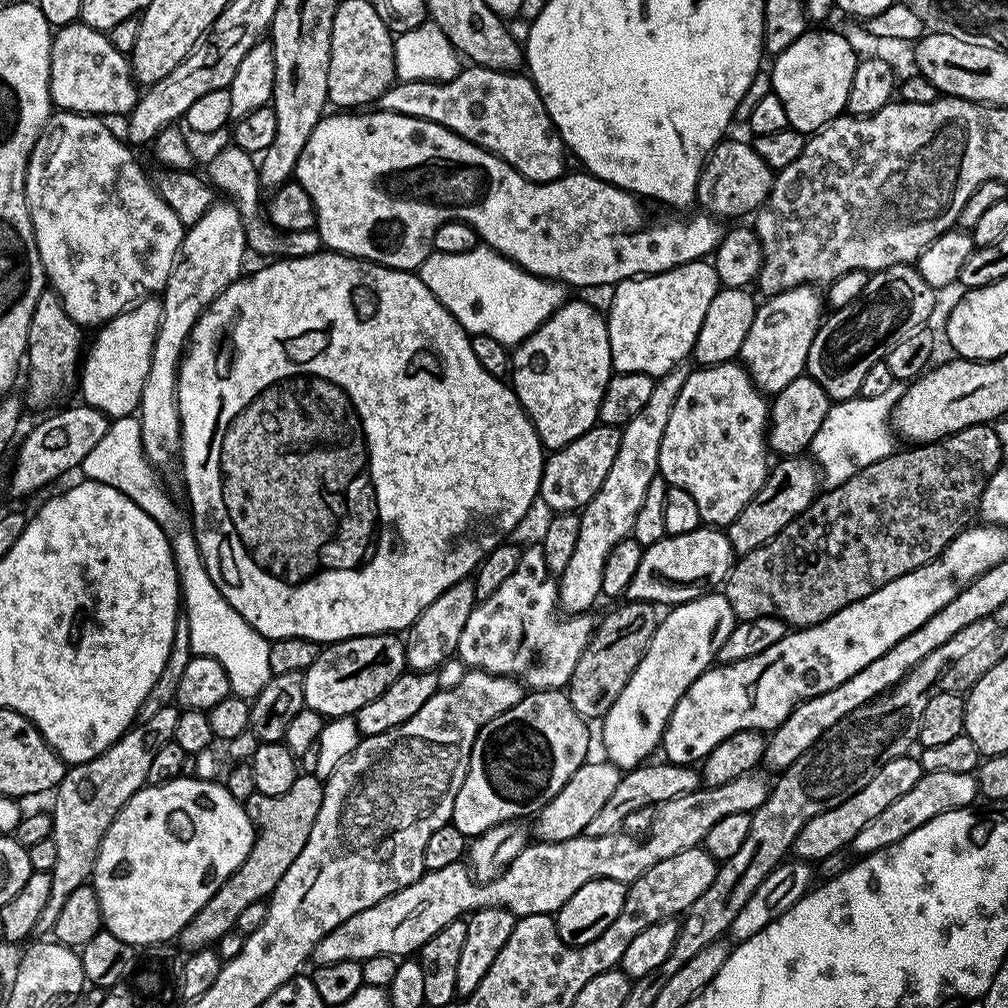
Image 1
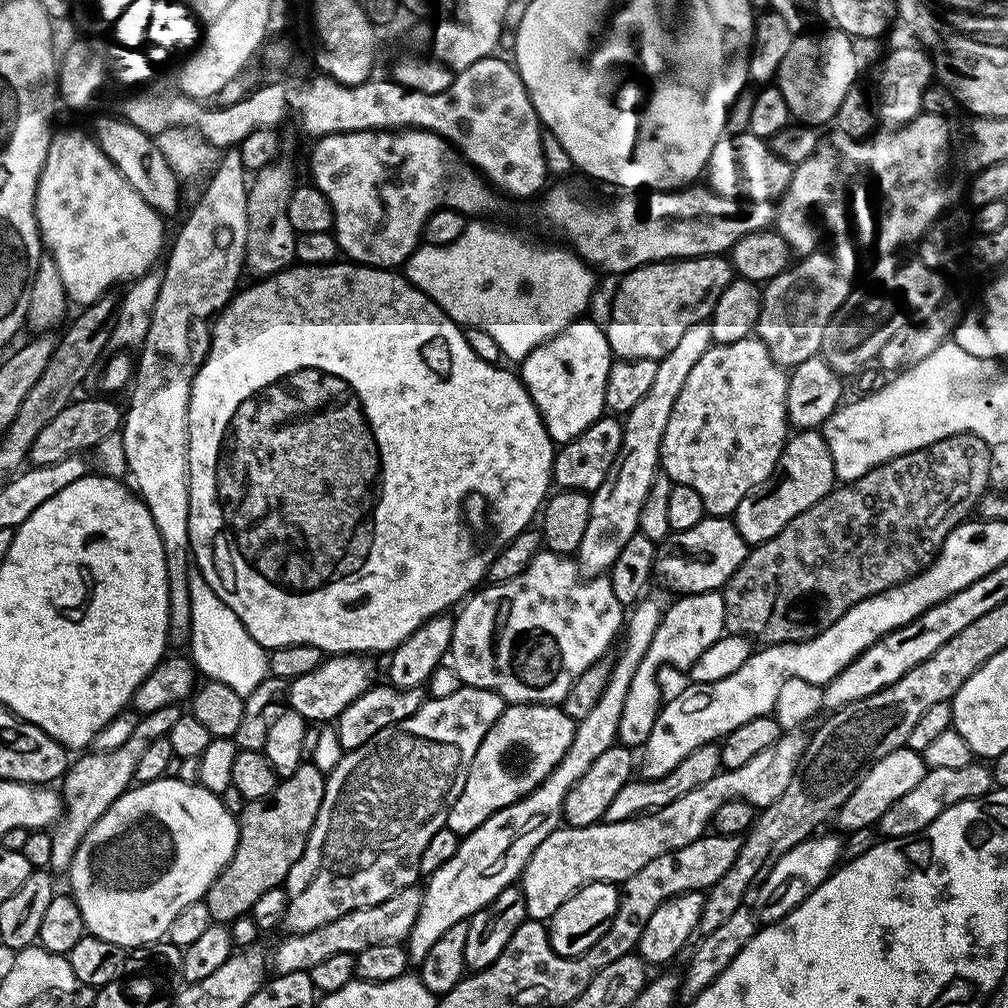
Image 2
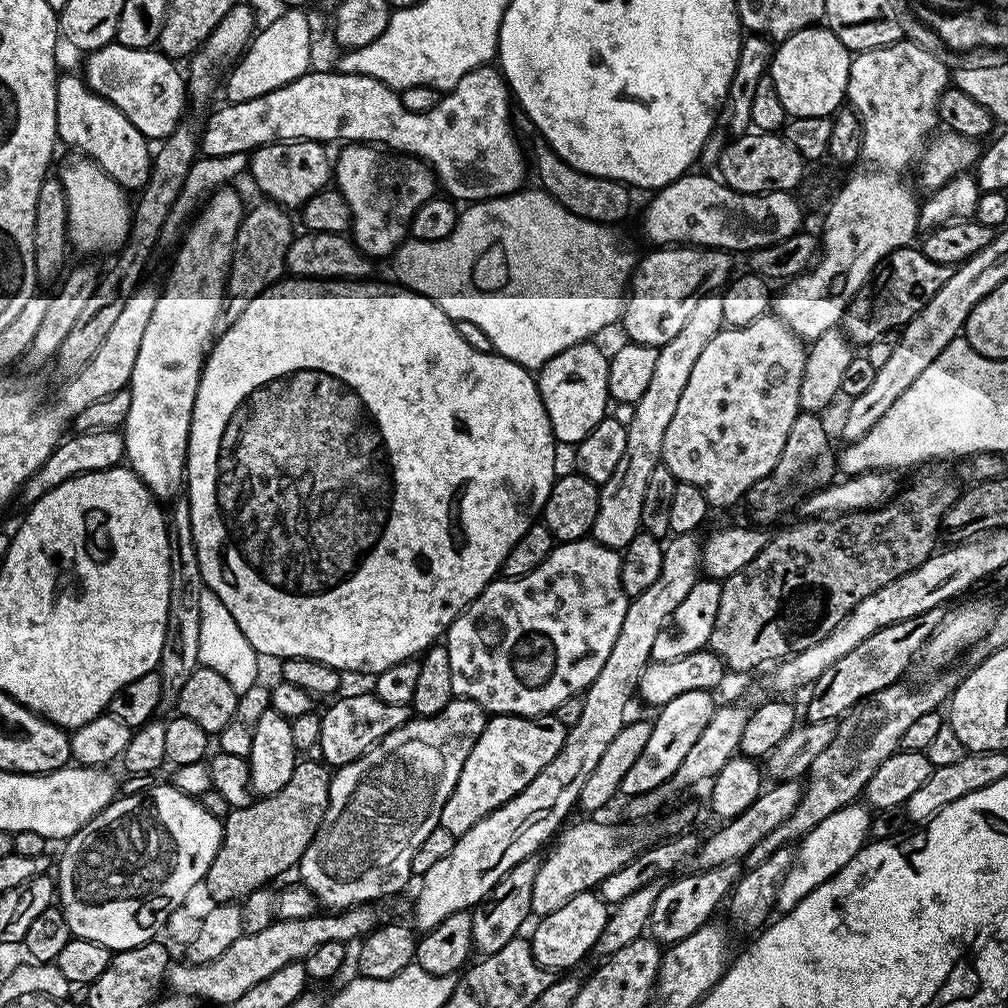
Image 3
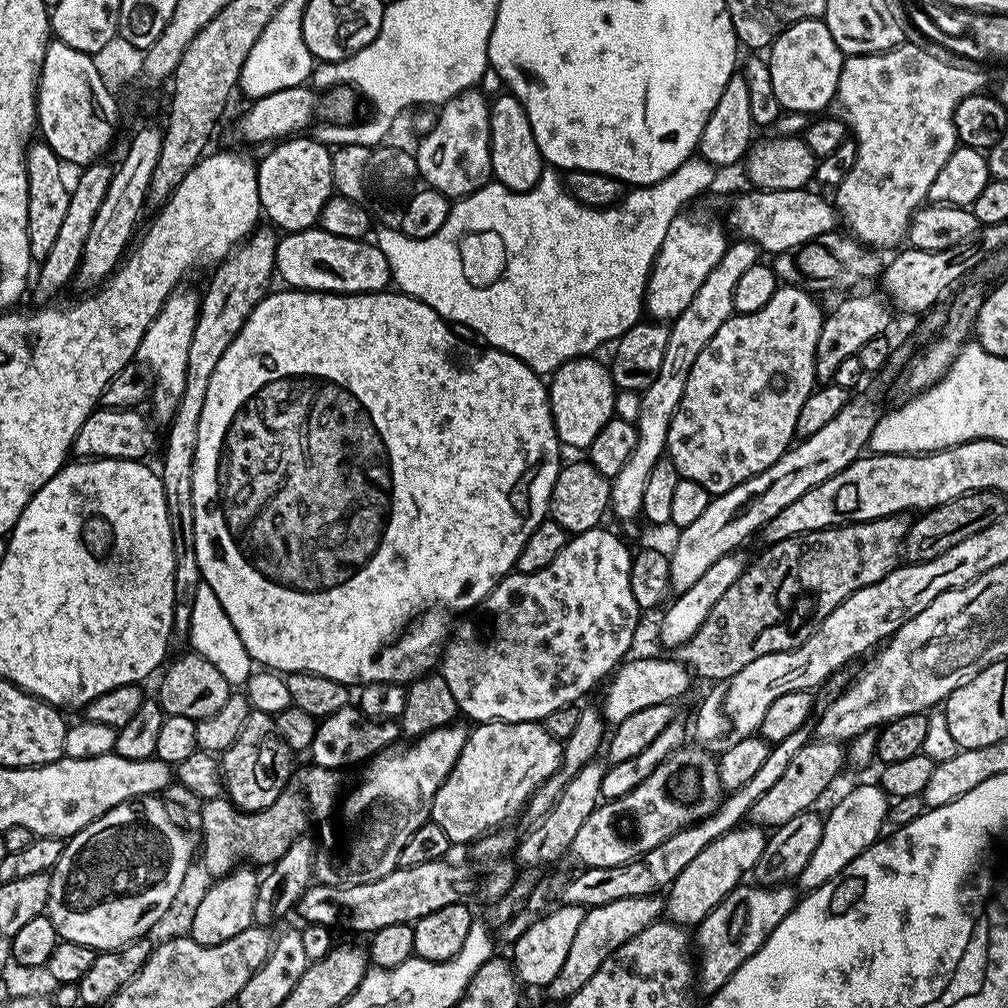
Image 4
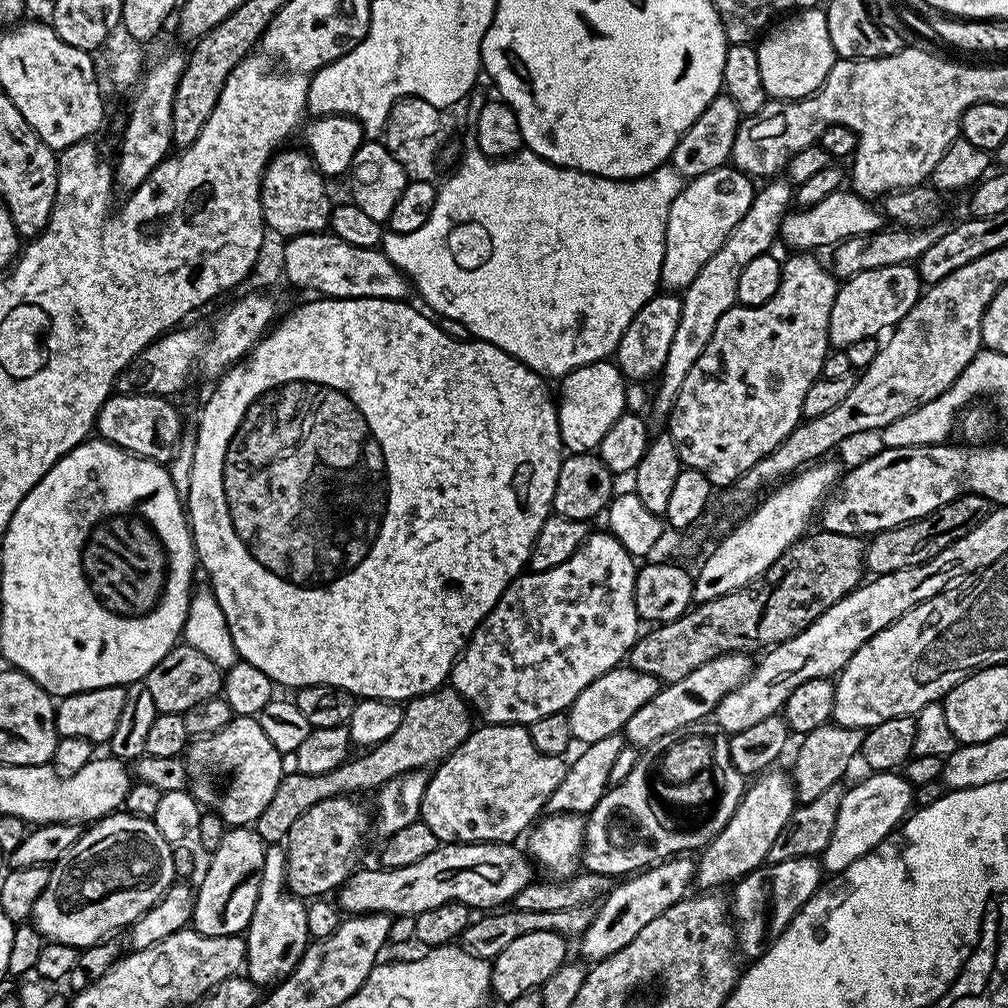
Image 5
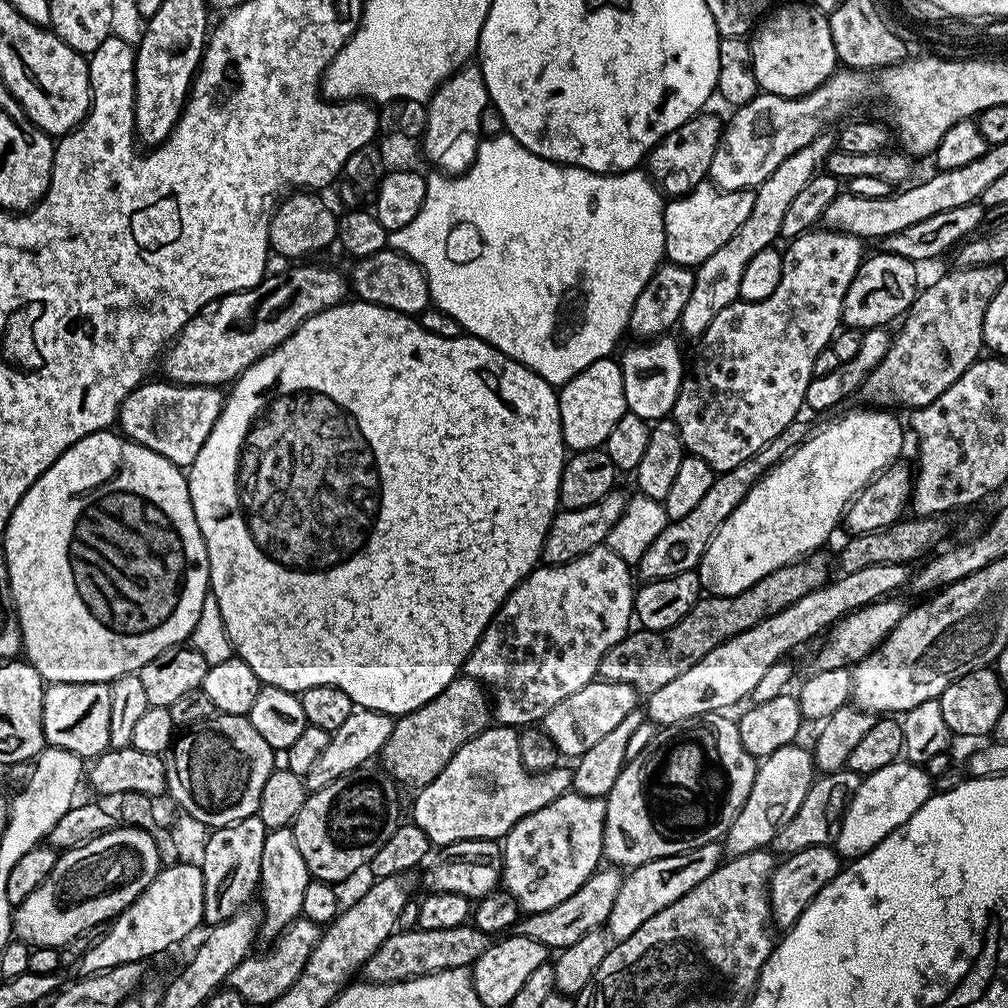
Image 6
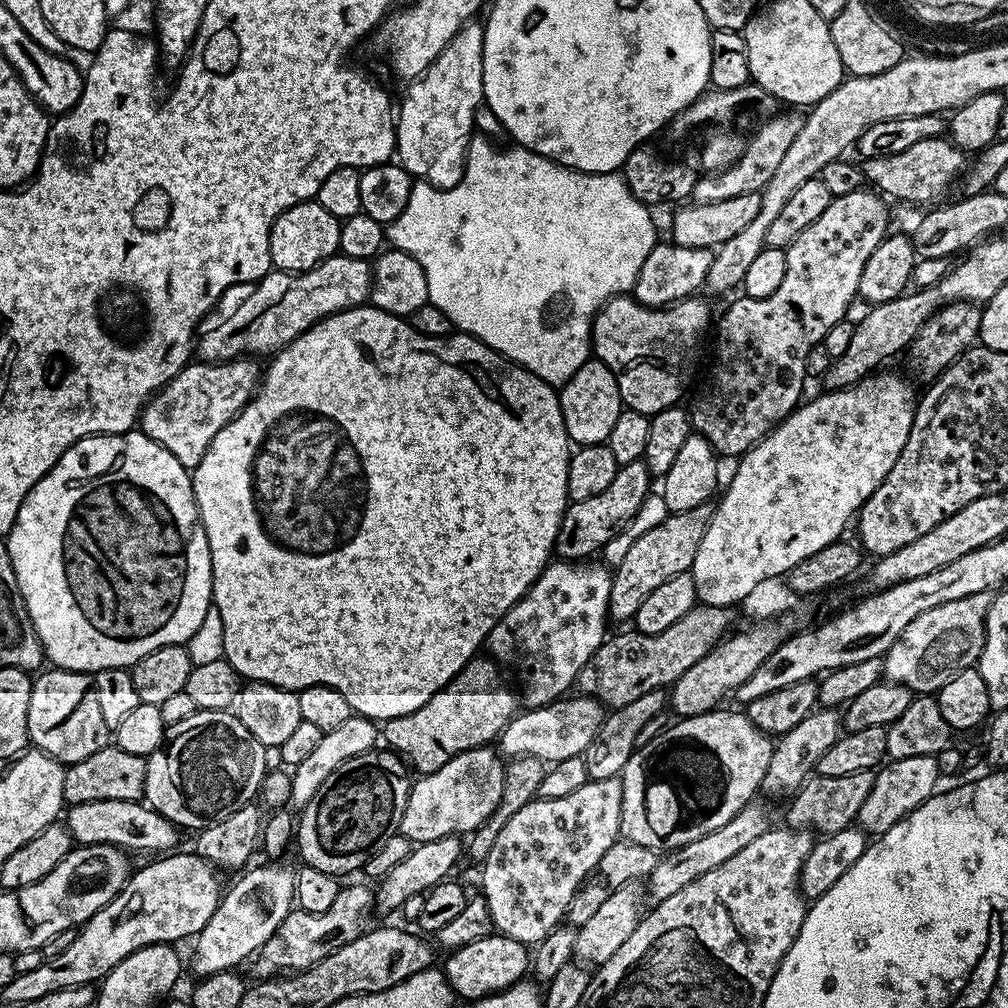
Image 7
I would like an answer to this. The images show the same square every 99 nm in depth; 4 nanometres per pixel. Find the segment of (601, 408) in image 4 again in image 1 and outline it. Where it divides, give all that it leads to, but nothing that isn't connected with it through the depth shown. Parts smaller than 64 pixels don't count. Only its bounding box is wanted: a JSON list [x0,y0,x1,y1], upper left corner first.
[510,300,614,450]

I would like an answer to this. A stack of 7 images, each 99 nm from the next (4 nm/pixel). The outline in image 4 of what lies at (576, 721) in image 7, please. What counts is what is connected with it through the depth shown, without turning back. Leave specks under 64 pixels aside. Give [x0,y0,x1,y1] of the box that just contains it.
[601,656,694,726]

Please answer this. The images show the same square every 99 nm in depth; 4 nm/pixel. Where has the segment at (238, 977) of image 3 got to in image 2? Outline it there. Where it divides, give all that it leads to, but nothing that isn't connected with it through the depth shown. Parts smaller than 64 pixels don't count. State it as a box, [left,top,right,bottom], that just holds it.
[270,886,422,974]

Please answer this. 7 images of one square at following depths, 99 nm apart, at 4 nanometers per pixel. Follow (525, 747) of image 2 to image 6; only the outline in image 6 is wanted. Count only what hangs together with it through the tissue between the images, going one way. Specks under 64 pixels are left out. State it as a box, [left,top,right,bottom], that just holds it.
[411,726,572,846]

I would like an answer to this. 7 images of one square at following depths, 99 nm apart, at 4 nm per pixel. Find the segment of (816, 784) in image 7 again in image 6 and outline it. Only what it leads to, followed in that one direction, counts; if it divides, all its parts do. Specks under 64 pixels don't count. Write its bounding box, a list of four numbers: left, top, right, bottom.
[771,766,861,854]

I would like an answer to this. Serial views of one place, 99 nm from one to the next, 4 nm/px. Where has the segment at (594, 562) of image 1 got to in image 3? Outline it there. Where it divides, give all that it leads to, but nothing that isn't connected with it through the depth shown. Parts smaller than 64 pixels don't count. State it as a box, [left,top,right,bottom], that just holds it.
[590,294,723,550]

